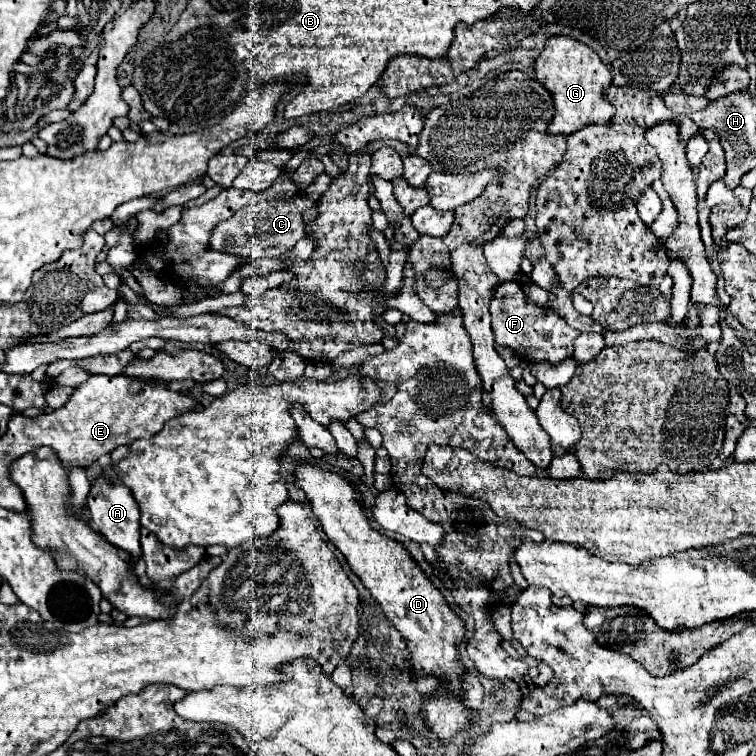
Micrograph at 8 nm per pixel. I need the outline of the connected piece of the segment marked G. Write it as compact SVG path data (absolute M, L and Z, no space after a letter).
M554 36L546 42L544 50L534 62L536 80L546 86L554 98L554 116L548 124L548 134L572 134L586 124L610 124L614 106L606 98L606 90L612 82L610 68L598 58L598 54L574 38Z

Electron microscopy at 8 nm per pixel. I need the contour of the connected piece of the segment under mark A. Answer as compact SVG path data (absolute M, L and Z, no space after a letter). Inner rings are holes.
M100 476L94 482L92 492L88 494L88 508L92 514L92 528L98 530L110 544L126 550L134 562L142 558L142 548L140 548L140 508L138 502L134 500L130 488L126 488L122 482L120 484L108 484L104 476Z

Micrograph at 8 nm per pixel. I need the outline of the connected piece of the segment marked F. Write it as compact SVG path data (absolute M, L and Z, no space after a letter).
M504 282L494 292L494 298L490 302L490 314L492 314L492 330L494 330L494 342L498 346L508 346L516 354L520 354L526 362L550 362L558 364L572 356L574 352L574 340L580 334L578 330L570 328L562 318L558 318L550 308L540 308L534 304L528 304L522 292L522 286L518 282Z

